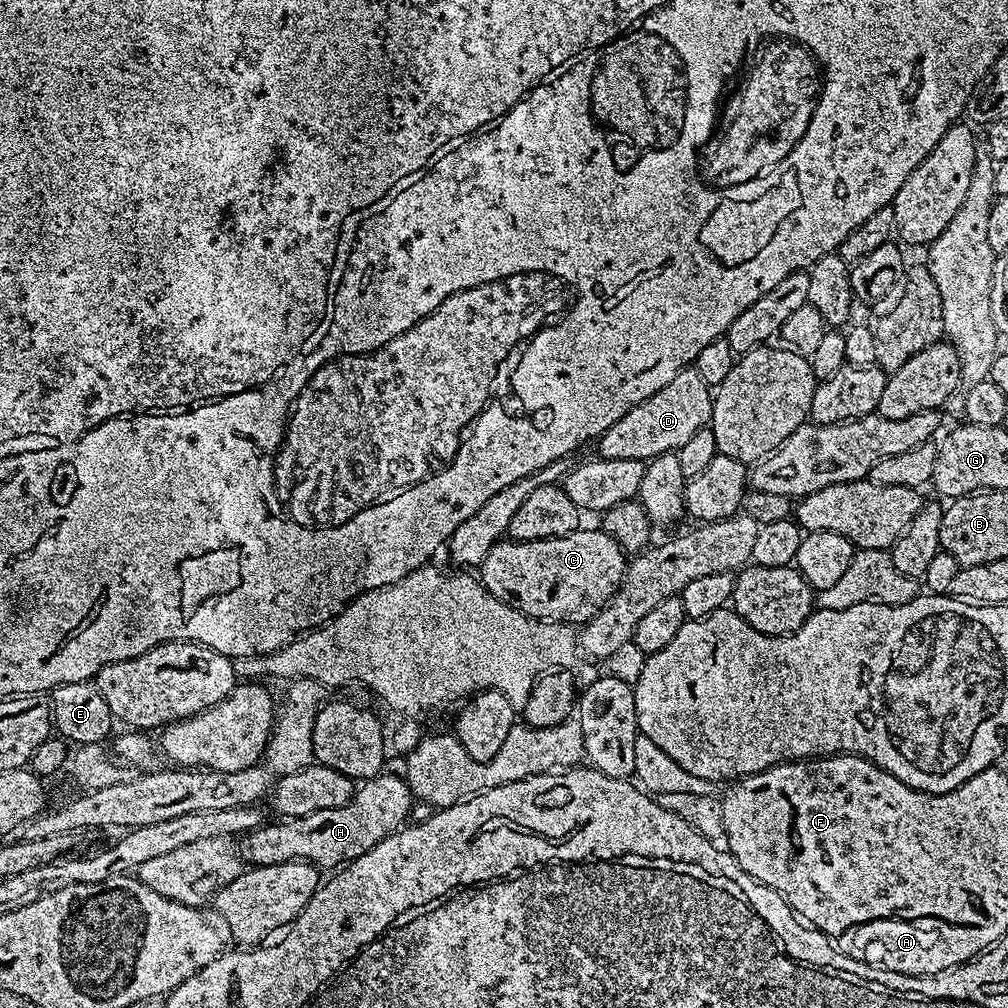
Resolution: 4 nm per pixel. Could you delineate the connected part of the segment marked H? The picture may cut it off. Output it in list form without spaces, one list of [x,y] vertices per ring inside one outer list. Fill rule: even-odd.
[[[403,775],[373,776],[355,789],[346,805],[314,810],[305,816],[280,822],[284,824],[261,824],[243,837],[242,856],[252,866],[274,866],[291,860],[303,860],[305,864],[314,864],[321,870],[336,870],[366,854],[366,850],[374,850],[374,846],[378,846],[378,842],[387,836],[399,832],[409,819],[407,816],[412,804],[414,797]]]

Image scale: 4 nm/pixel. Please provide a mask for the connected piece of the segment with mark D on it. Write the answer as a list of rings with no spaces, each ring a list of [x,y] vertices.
[[[695,367],[682,369],[674,382],[662,386],[650,398],[634,406],[618,423],[598,437],[599,459],[630,458],[649,462],[665,452],[675,453],[712,419],[713,389],[696,373]]]

